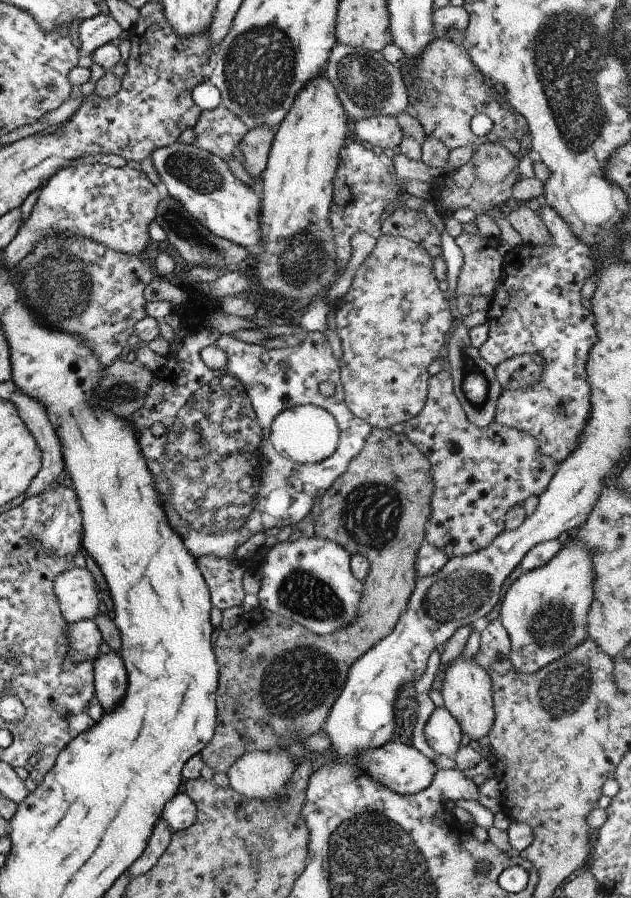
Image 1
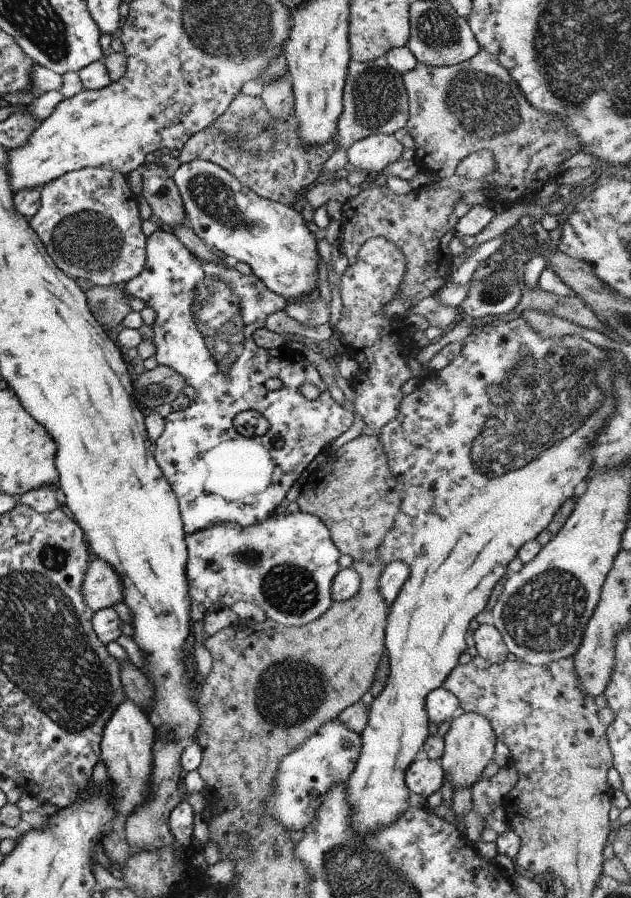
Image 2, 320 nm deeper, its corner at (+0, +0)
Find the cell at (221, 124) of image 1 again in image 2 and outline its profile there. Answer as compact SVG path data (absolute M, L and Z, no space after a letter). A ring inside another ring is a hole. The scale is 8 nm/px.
M237 93L236 97L228 104L225 112L218 116L207 128L192 134L175 156L180 163L188 163L193 159L203 159L212 162L226 170L237 179L243 186L249 188L257 196L269 199L285 206L292 206L300 194L315 183L323 163L331 158L338 150L340 136L333 133L332 139L320 145L302 145L298 137L298 128L294 121L285 119L273 119L266 110L264 102L258 95L252 97Z

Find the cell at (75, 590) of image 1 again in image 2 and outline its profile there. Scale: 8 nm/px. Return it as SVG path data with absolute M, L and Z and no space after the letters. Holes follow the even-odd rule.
M103 559L89 562L81 583L83 602L95 612L122 604L122 584L118 574Z

